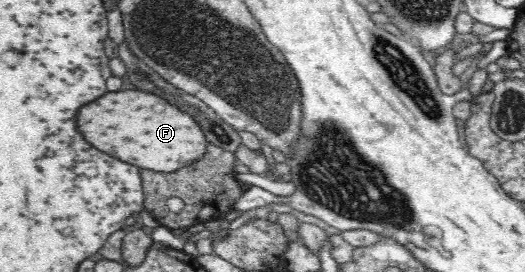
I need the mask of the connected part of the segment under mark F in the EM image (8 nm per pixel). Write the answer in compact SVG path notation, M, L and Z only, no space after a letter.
M138 90L108 92L98 98L98 102L82 106L78 128L86 140L102 152L156 172L171 173L202 159L209 143L200 124L190 114L168 104L160 96Z

